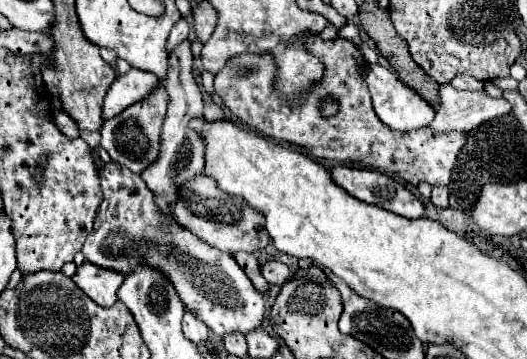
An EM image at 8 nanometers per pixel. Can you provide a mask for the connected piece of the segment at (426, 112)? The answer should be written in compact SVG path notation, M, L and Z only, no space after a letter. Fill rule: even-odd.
M371 65L369 67L367 85L369 85L371 97L373 97L373 109L375 109L377 117L389 129L395 129L395 131L413 131L413 129L427 127L433 121L433 117L435 117L433 107L425 99L421 99L413 89L405 87L389 69L385 69L381 65Z

